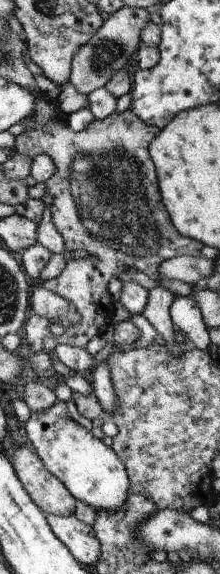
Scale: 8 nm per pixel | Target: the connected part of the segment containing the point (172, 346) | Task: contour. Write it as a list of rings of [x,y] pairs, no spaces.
[[[155,287],[149,291],[148,303],[146,309],[141,313],[151,324],[157,333],[162,335],[166,341],[167,351],[170,350],[175,356],[182,351],[178,343],[174,341],[173,321],[169,314],[170,306],[174,301],[175,295],[163,287]]]

